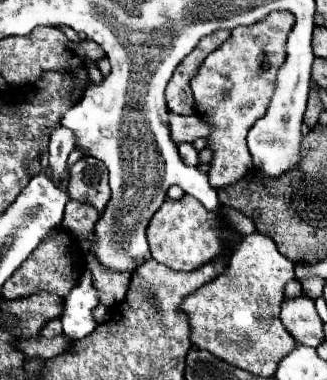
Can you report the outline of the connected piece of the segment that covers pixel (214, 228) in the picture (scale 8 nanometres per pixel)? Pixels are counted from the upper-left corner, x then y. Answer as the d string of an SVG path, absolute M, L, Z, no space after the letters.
M185 195L179 201L167 199L147 227L151 257L175 271L193 271L223 253L221 231L227 227L219 211L207 211L197 199Z

